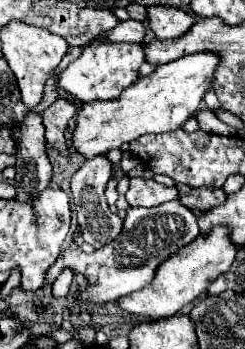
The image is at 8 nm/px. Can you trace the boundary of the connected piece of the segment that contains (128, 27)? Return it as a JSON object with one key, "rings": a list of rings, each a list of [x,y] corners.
{"rings":[[[137,20],[119,22],[115,28],[103,32],[103,40],[113,42],[143,42],[143,38],[145,38],[145,26]]]}

